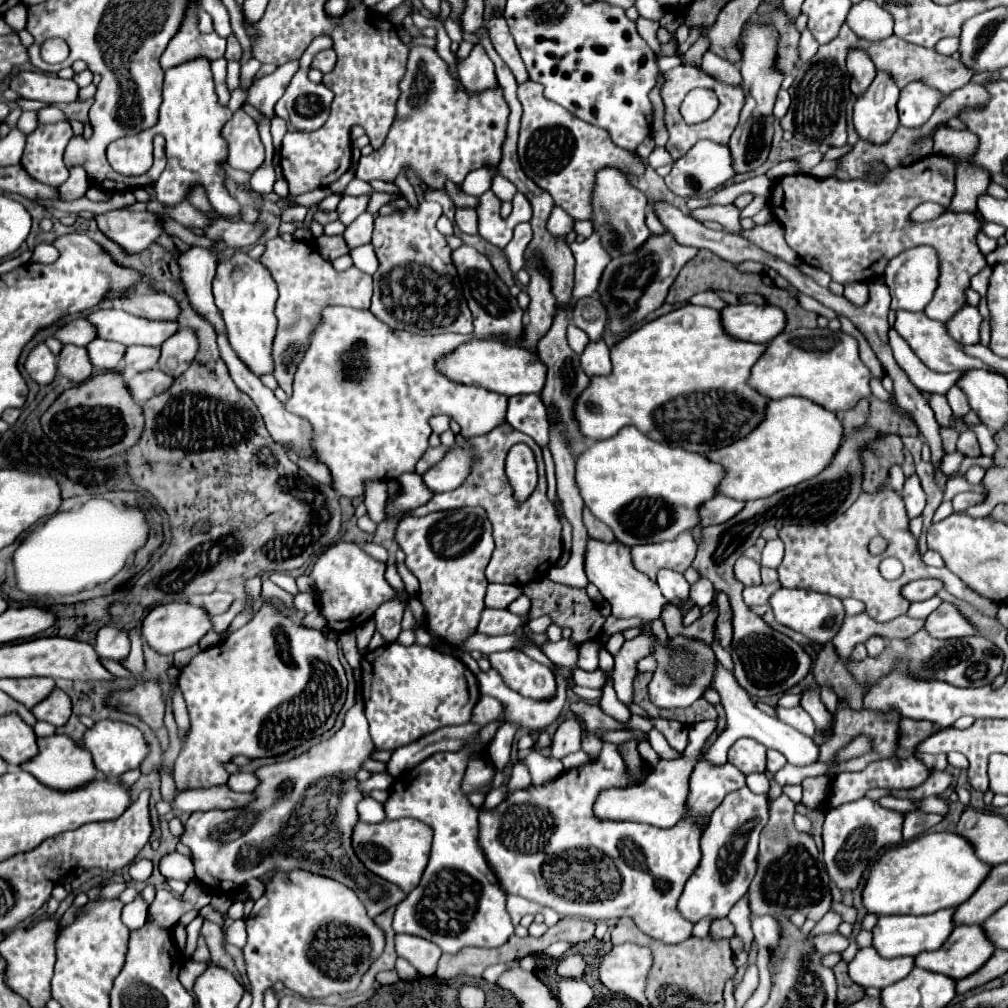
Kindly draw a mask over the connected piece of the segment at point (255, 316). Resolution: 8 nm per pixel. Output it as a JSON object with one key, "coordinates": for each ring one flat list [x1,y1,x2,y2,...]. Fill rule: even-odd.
{"coordinates":[[236,250,232,260,220,262,214,276,214,302,222,312,228,342,232,342,232,350,236,350,238,358,256,374,272,374,272,340,276,332,276,316,274,304,278,298,276,282,268,274,268,270,252,260,244,250]]}

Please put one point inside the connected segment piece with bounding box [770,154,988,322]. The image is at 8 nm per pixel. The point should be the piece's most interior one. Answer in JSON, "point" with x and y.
{"point":[851,228]}

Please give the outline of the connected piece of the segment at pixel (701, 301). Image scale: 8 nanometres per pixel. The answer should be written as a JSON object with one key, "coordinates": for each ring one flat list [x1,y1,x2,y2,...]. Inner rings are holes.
{"coordinates":[[700,292,700,294,690,298,690,304,708,306,708,308,716,308,716,310,722,310,722,306,726,306,726,302,720,300,720,296,714,294,714,292]]}

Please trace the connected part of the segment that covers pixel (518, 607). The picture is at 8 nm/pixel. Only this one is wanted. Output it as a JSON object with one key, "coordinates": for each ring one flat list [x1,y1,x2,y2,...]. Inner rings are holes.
{"coordinates":[[520,596,520,598,516,598,516,600,508,606,508,610,514,612,514,614,522,614,522,616,526,616,528,610,530,610,530,600,528,600,526,596]]}

